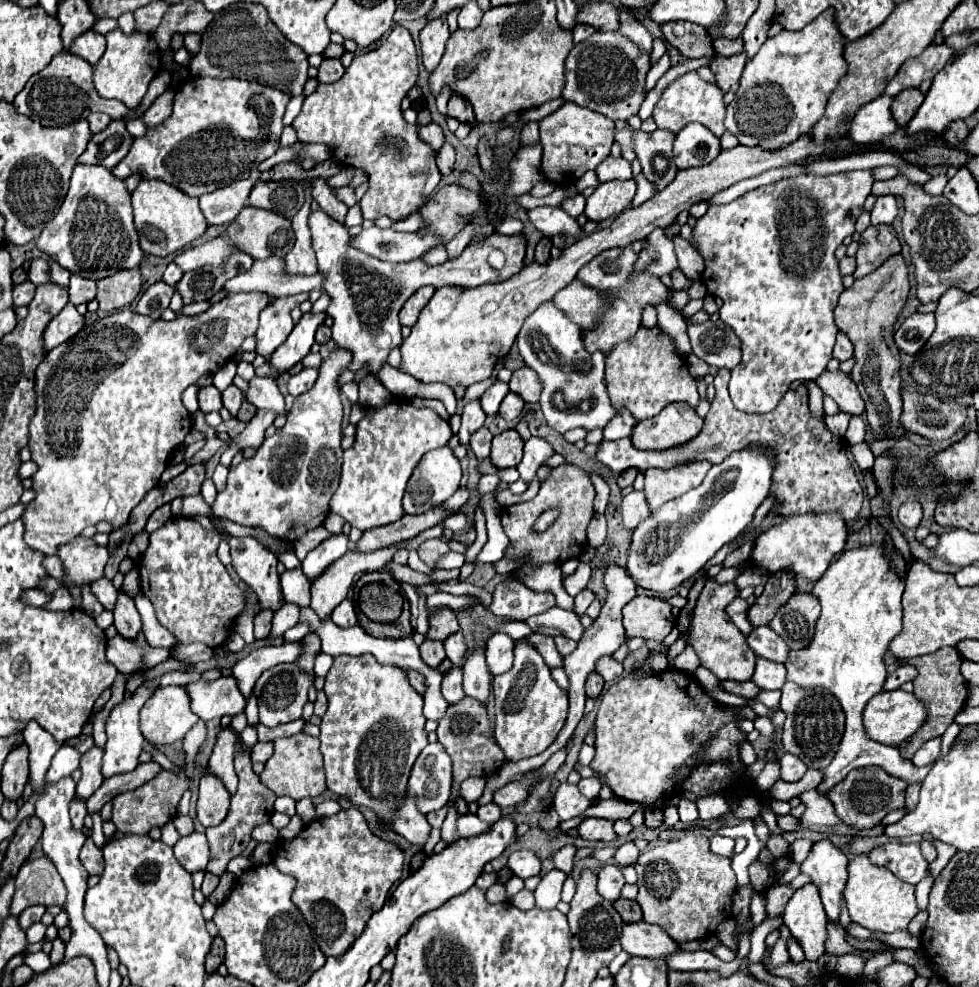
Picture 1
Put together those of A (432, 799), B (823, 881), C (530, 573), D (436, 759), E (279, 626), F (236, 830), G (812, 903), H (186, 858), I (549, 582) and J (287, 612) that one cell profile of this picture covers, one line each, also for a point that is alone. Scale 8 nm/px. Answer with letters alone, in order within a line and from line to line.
A D
B
C I
E J
F
G
H

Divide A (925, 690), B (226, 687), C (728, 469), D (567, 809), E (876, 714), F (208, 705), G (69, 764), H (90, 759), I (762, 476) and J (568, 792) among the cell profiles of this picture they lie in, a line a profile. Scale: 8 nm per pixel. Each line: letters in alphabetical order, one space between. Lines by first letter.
A
B F
C I
D J
E
G
H

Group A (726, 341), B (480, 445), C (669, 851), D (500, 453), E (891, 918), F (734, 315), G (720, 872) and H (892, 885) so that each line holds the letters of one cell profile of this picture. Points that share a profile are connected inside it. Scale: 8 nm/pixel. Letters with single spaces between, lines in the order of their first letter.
A
B
C G
D
E H
F

